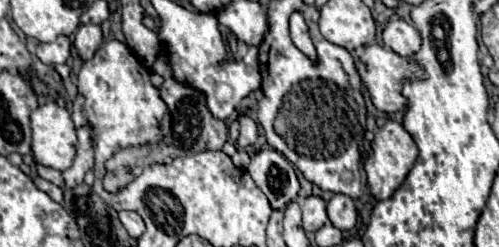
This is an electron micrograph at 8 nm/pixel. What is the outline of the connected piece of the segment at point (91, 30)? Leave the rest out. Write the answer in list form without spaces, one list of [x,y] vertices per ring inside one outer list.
[[[80,26],[74,36],[74,48],[82,60],[90,60],[102,44],[100,26]]]

